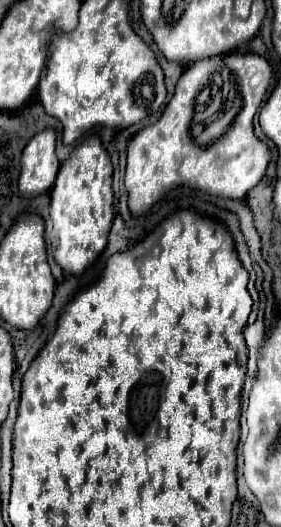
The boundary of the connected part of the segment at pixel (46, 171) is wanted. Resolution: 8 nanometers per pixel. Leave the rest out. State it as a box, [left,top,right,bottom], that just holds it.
[19,129,59,197]

